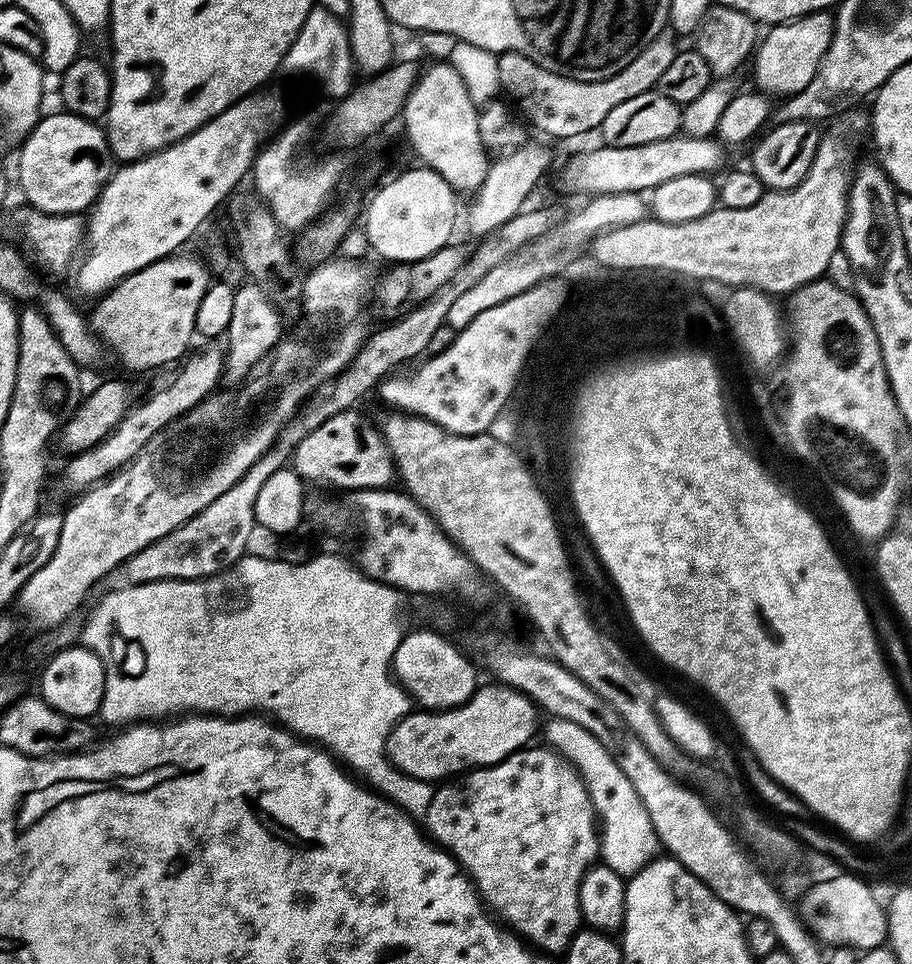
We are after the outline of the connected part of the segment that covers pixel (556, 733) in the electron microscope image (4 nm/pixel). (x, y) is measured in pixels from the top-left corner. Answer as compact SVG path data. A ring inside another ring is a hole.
M552 718L543 725L542 736L543 732L548 739L545 740L547 747L571 762L588 787L592 806L596 809L598 824L602 829L603 864L618 875L627 878L642 870L651 860L657 859L662 845L650 822L650 814L646 814L646 806L642 806L642 798L638 798L638 790L630 786L630 778L622 774L622 769L618 767L618 762L614 762L608 748L602 746L602 742L598 742L598 738L590 734L590 730L582 730L578 722Z

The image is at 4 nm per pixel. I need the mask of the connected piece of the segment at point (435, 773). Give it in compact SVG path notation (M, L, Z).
M499 682L481 683L468 701L457 708L444 708L440 712L431 710L412 710L390 730L386 750L388 759L398 770L410 774L419 780L444 782L457 774L463 774L473 768L489 768L502 762L515 752L527 749L533 743L532 735L537 735L542 724L542 716L536 703L525 692Z

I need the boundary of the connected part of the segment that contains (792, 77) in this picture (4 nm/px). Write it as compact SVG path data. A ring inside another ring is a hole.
M831 11L811 12L801 20L788 20L785 24L773 24L763 33L751 61L750 69L756 75L755 87L769 97L795 96L818 74L820 63L832 41L834 16Z

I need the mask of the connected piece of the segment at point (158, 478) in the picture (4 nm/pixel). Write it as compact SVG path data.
M328 258L323 262L317 263L316 268L312 273L305 275L304 279L304 298L303 298L303 313L302 323L304 322L304 329L301 330L300 336L285 335L277 344L270 359L253 375L251 378L243 381L235 389L236 392L231 396L230 393L221 391L219 394L213 394L205 398L200 404L195 404L185 416L180 416L174 422L170 422L158 434L154 434L154 438L150 438L150 442L146 442L144 447L135 458L128 463L127 468L121 468L120 471L115 472L114 475L108 477L106 480L100 481L99 484L92 485L83 494L77 495L76 500L69 506L68 510L63 513L64 521L62 522L62 530L58 539L58 546L54 549L54 554L48 562L40 570L33 574L25 585L22 586L18 595L18 605L20 604L20 612L33 624L36 630L43 630L46 628L53 628L61 624L63 620L75 617L75 612L79 610L80 603L88 596L88 591L95 586L96 583L100 584L112 571L114 571L124 560L130 559L134 554L138 554L146 546L157 542L158 539L163 538L171 531L177 530L186 522L190 522L195 515L200 511L205 510L219 495L226 493L243 475L254 466L254 462L262 458L266 454L268 448L274 444L281 428L294 420L298 413L304 408L306 401L315 393L316 387L327 385L329 382L335 381L336 377L340 374L345 367L355 358L358 348L354 344L344 344L347 340L352 340L356 336L355 328L360 324L360 307L363 306L367 300L371 301L374 296L374 276L372 280L372 272L364 264L355 264L352 260L336 260L337 258Z

